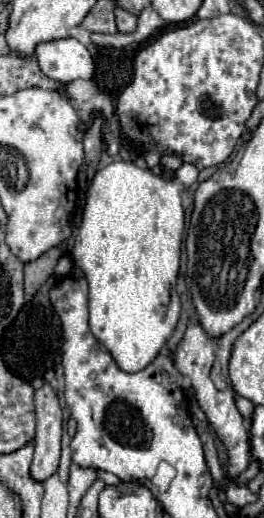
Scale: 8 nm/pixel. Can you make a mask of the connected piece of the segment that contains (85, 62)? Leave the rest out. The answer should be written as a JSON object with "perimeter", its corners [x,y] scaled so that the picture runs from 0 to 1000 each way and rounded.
{"perimeter":[[[216,75],[155,83],[133,98],[133,114],[155,137],[223,160],[345,153],[360,141],[360,118],[337,95],[292,75]]]}

